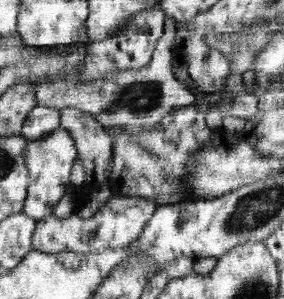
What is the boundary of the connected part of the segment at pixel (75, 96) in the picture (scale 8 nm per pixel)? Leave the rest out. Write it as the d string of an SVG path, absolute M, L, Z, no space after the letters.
M167 18L165 25L165 33L159 40L150 65L137 71L125 70L121 75L113 72L108 74L108 78L90 84L70 85L66 78L60 81L34 80L37 86L38 106L55 108L59 111L76 108L93 114L95 119L107 128L114 140L122 131L134 134L142 129L153 129L174 109L196 104L196 96L187 91L185 84L177 79L172 65L172 58L178 52L175 42L177 42L179 23L174 18Z

